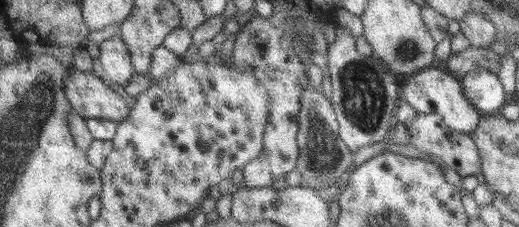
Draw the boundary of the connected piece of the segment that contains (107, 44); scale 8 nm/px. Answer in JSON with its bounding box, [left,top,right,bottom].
[98,34,136,87]

